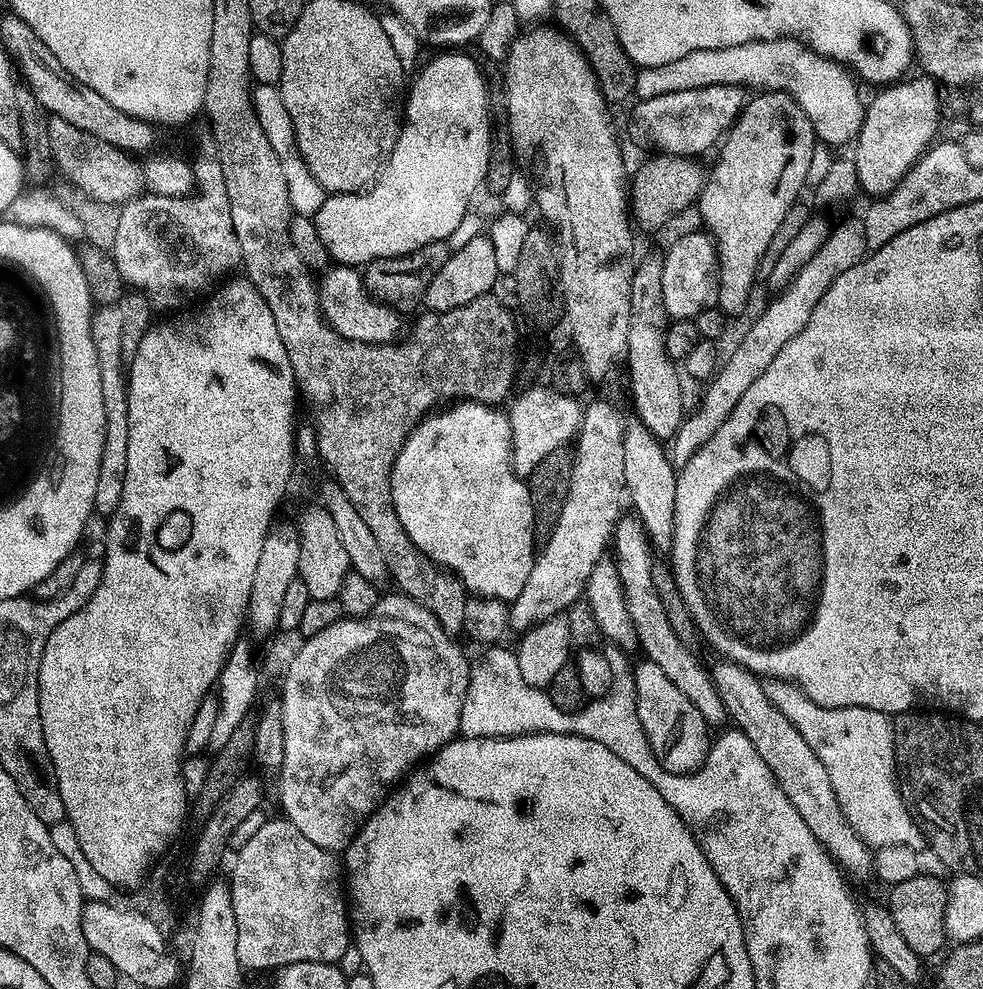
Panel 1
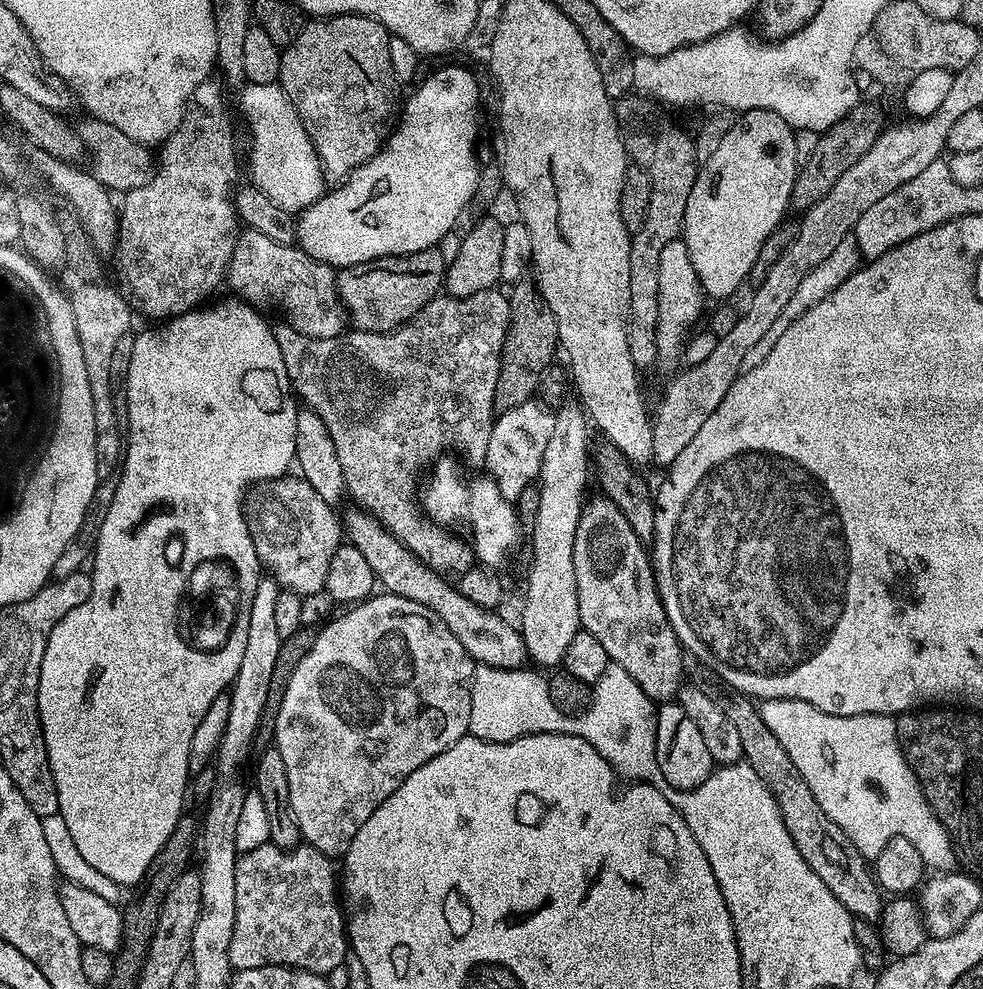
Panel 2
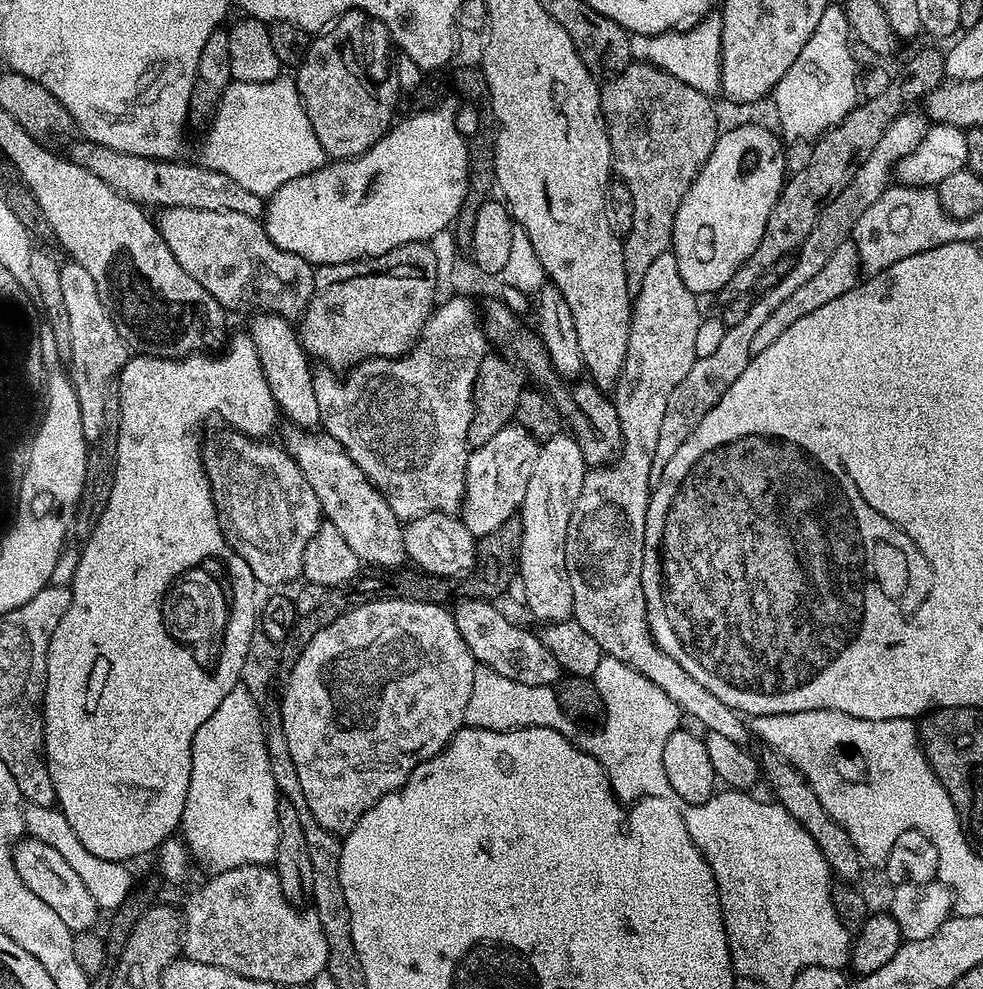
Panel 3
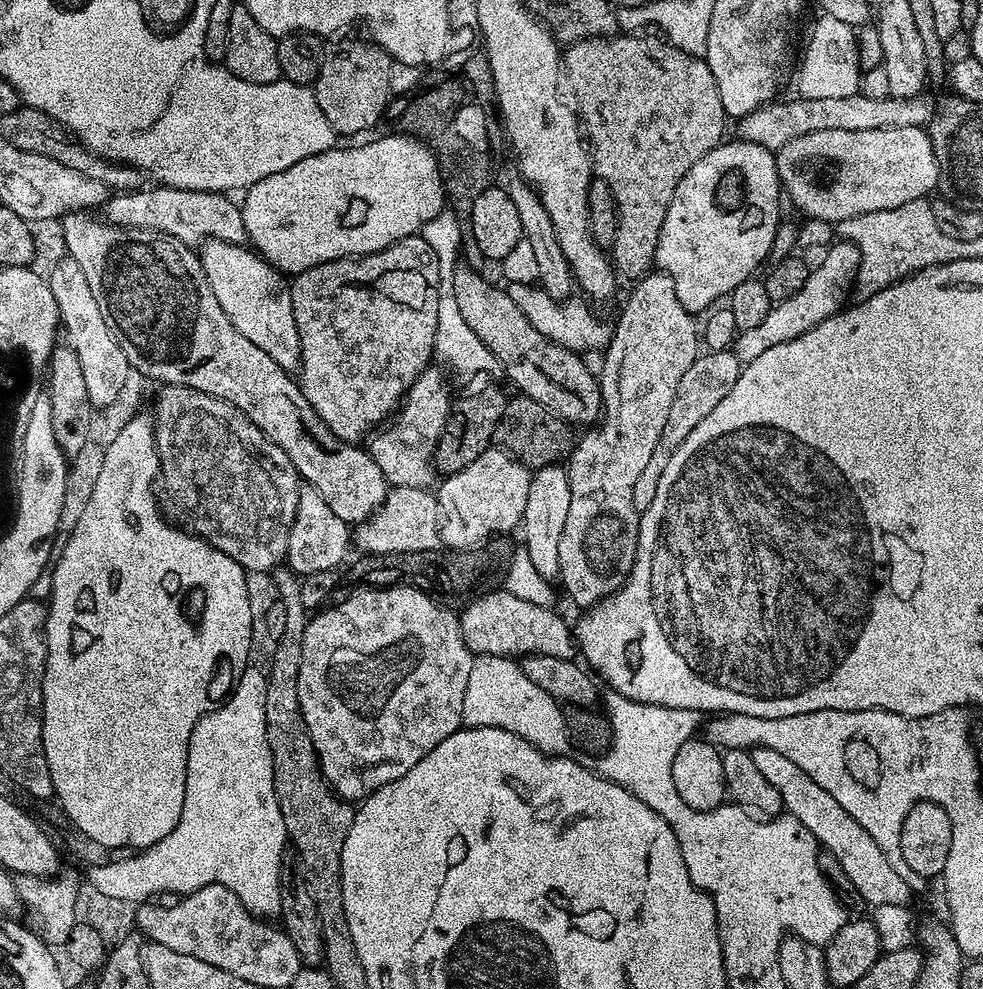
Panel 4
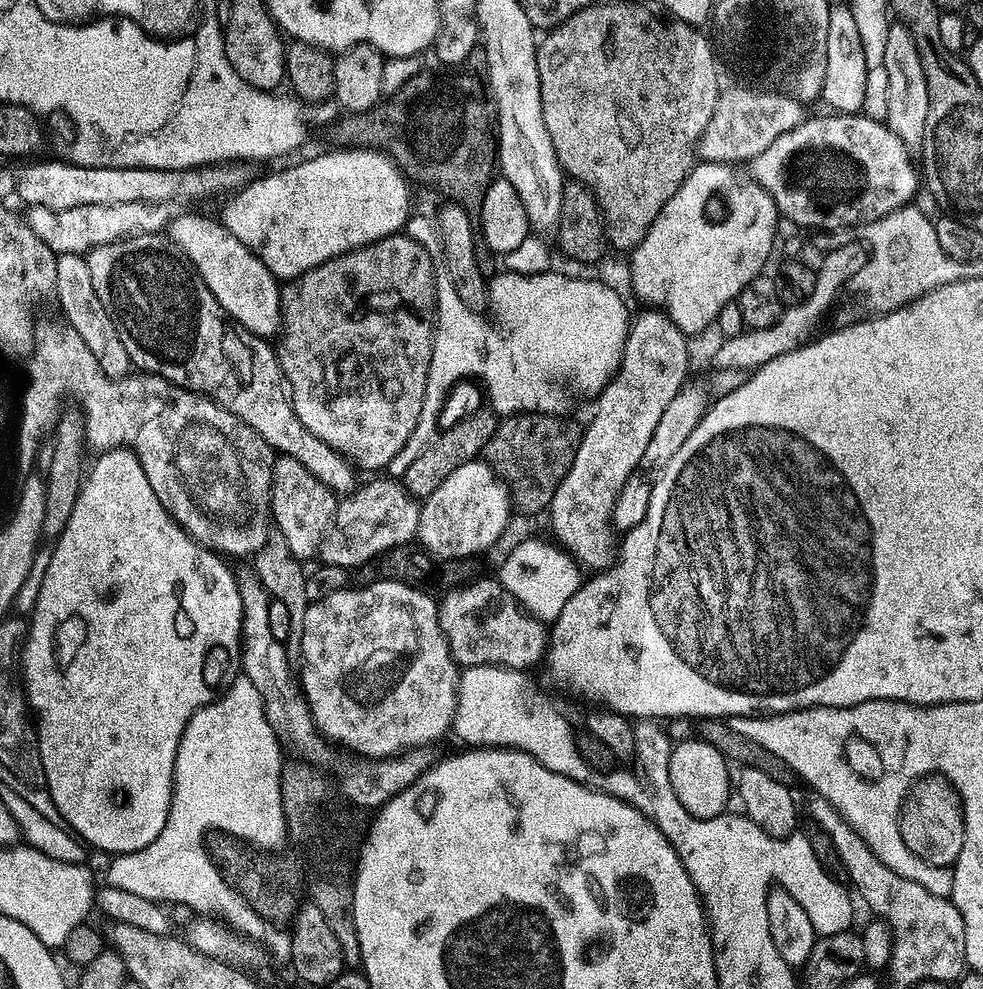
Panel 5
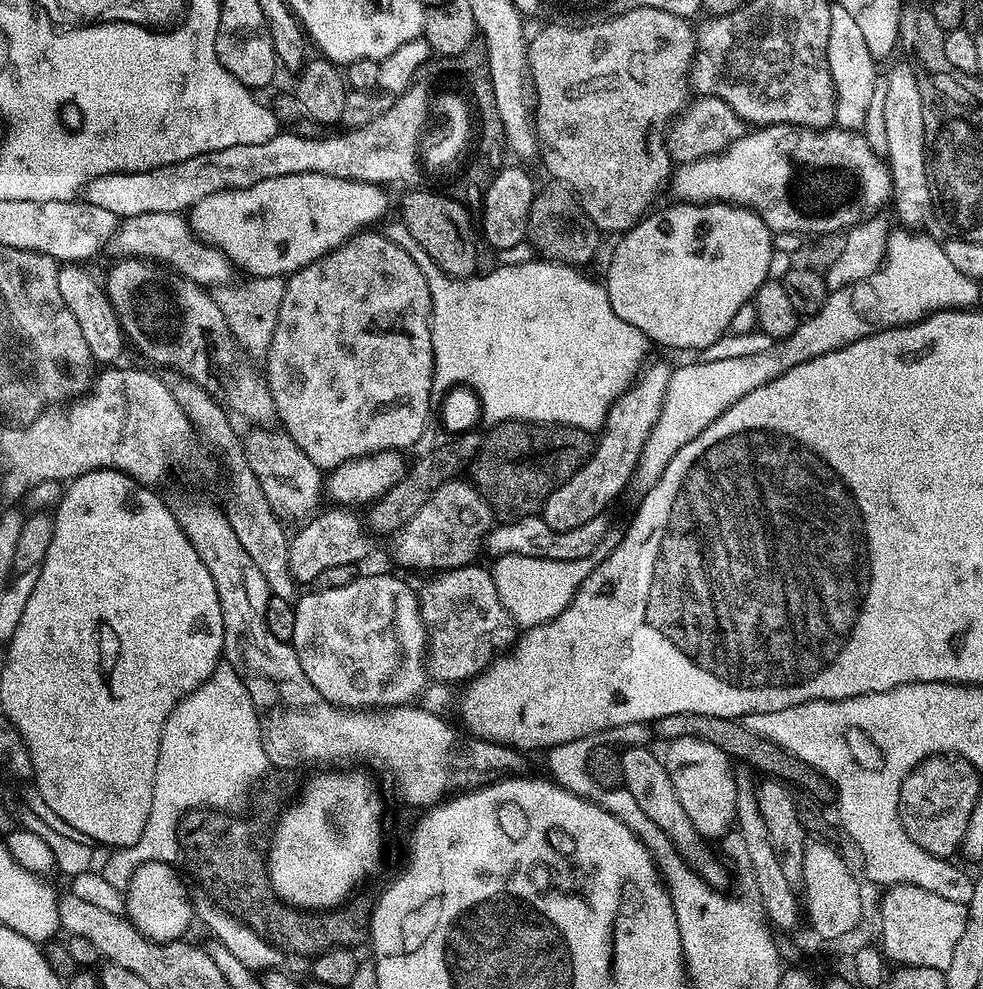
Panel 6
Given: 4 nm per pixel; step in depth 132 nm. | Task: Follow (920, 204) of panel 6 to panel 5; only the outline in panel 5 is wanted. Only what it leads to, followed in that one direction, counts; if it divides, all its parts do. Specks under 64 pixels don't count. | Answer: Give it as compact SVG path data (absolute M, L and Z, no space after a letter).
M899 22L893 23L886 34L886 54L882 65L886 68L888 81L888 129L909 150L919 149L924 143L926 110L930 106L930 98L926 90L926 74L922 74L922 58L918 58L918 46L914 46L914 38L910 38L904 25Z

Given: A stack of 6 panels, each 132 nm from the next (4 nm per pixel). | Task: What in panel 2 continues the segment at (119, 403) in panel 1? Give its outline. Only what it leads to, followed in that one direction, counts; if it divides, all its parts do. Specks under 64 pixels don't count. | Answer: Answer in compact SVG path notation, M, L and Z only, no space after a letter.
M105 282L81 283L77 292L71 293L74 322L78 326L78 339L82 342L82 355L86 357L86 378L90 378L90 391L94 397L94 454L98 474L102 478L117 471L122 460L122 424L114 414L112 387L110 386L110 358L118 338L129 335L132 312L128 304Z

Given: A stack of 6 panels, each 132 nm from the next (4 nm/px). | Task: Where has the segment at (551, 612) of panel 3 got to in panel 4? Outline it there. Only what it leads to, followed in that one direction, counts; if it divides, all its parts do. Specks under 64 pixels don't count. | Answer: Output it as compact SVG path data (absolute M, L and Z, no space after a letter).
M547 464L532 472L530 494L526 494L526 510L522 521L524 528L523 547L530 554L538 574L549 578L560 575L558 566L558 542L562 542L562 526L566 526L566 513L570 511L570 482L567 467Z

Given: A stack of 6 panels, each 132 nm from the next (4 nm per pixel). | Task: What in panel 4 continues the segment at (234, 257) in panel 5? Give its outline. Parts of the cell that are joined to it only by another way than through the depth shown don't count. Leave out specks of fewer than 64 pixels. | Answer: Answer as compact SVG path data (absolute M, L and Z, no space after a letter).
M205 240L203 244L199 245L198 255L201 266L206 270L210 290L214 290L214 298L218 298L218 306L222 306L222 310L226 310L226 318L230 318L230 322L234 322L234 330L238 330L238 334L250 338L250 342L254 342L254 346L266 350L266 354L270 354L270 358L274 358L274 362L278 362L278 366L282 366L286 370L299 369L300 339L298 338L298 326L294 322L294 306L289 281L263 256L244 244L231 244L225 240Z

